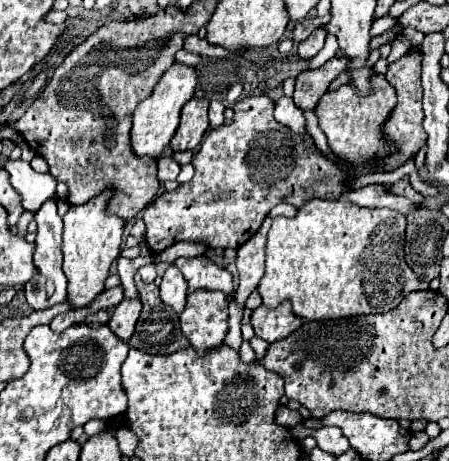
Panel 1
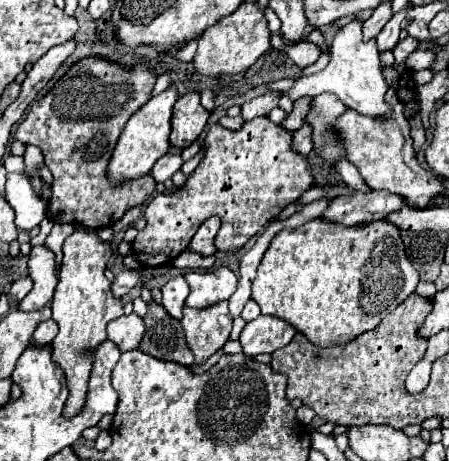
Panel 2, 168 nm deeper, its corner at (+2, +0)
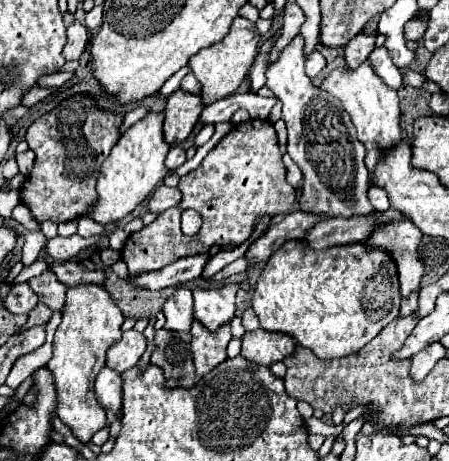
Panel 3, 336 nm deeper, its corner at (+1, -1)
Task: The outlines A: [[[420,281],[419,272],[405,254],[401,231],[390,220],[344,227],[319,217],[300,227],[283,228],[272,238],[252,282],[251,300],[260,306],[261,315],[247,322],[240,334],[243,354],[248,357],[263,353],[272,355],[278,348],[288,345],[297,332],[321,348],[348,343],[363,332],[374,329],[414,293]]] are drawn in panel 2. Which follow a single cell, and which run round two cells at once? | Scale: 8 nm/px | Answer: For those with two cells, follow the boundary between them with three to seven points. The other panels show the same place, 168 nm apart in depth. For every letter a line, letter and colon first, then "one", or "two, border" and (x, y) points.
A: two, border (261, 315), (269, 314), (284, 319), (297, 331)

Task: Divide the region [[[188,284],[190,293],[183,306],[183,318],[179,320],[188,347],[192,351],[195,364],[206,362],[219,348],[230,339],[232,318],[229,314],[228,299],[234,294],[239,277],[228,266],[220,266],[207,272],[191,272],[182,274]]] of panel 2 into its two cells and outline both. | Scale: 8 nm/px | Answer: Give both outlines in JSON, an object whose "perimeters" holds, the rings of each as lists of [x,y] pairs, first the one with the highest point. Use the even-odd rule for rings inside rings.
{"perimeters":[[[[220,266],[207,272],[191,272],[182,274],[188,284],[190,293],[185,305],[192,308],[211,307],[212,304],[228,301],[234,294],[239,277],[228,266]]],[[[226,300],[206,308],[183,306],[183,318],[179,320],[195,364],[206,362],[230,339],[232,318]]]]}

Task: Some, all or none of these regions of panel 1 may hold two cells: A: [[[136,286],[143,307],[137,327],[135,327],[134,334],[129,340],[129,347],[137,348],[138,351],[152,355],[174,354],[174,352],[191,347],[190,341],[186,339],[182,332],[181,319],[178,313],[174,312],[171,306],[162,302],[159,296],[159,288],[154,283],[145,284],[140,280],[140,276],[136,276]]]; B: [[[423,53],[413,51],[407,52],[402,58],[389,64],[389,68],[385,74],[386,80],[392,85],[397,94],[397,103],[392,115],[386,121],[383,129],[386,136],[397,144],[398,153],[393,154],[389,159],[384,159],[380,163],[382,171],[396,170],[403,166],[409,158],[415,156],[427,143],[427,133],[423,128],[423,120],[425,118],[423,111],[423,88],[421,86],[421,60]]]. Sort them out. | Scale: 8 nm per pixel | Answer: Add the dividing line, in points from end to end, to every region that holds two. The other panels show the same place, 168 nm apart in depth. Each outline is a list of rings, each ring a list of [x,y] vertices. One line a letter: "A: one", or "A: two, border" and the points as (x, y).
A: one
B: one

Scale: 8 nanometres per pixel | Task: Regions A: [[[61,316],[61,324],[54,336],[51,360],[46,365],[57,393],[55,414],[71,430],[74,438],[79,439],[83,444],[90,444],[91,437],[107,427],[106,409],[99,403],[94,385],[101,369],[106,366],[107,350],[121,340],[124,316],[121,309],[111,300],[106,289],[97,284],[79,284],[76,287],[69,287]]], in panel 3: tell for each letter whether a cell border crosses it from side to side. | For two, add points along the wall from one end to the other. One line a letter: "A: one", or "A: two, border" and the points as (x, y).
A: one

